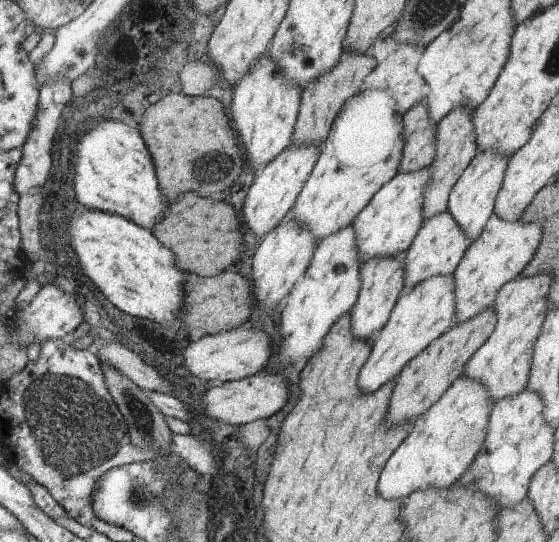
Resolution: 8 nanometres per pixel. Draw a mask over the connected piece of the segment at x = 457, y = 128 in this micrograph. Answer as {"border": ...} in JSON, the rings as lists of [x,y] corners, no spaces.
{"border":[[[459,107],[437,125],[437,155],[431,166],[430,187],[426,191],[425,206],[422,208],[426,220],[431,220],[433,217],[448,211],[451,191],[454,190],[467,167],[470,167],[473,159],[479,153],[474,127],[474,113],[475,110]]]}

